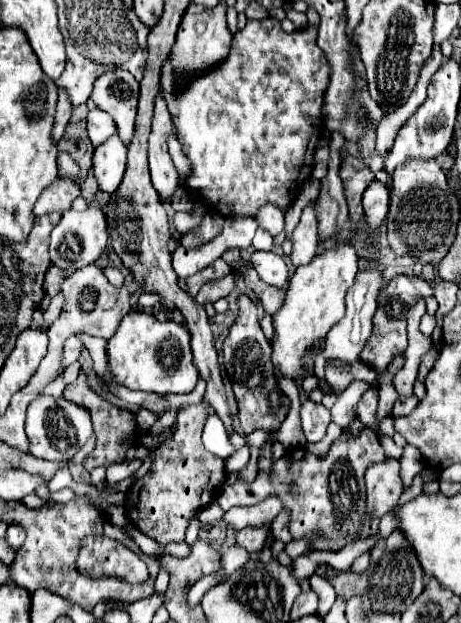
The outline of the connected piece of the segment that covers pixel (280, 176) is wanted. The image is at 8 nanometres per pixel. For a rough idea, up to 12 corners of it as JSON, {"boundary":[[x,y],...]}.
{"boundary":[[248,20],[162,90],[186,186],[222,216],[288,210],[324,132],[318,26]]}

